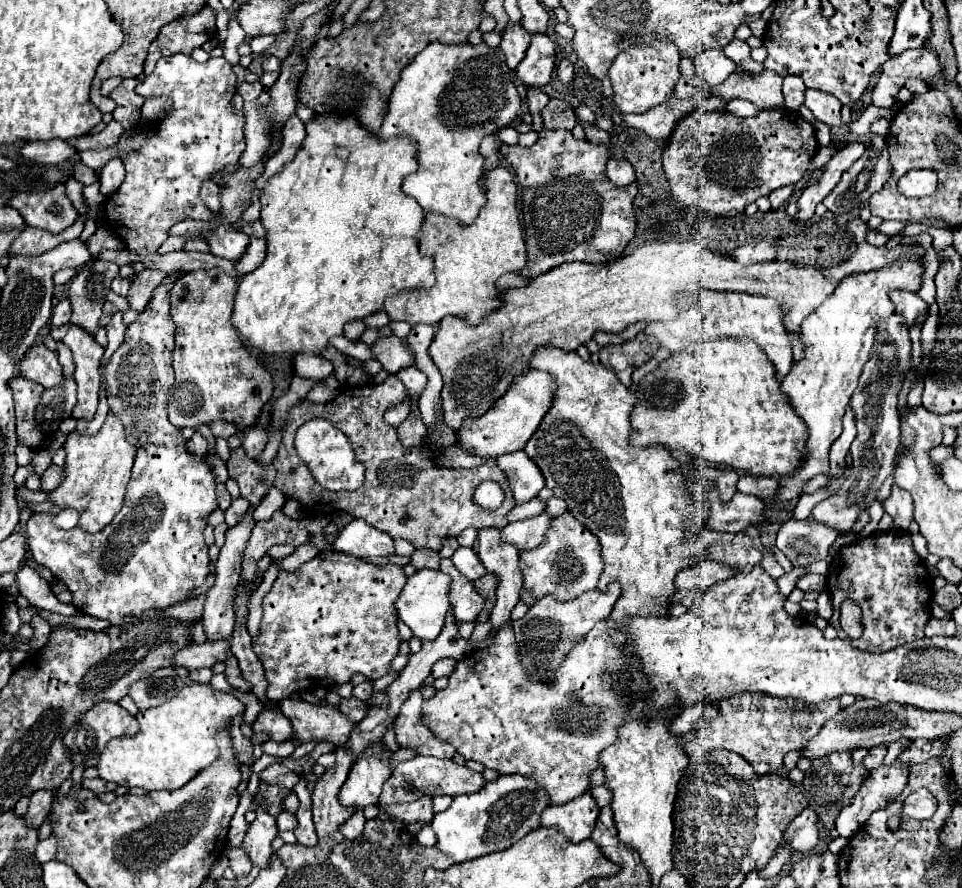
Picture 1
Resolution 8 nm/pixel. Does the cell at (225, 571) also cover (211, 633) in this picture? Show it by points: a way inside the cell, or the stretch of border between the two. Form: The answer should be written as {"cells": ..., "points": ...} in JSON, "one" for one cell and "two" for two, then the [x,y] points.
{"cells":"one","points":[[215,621]]}

